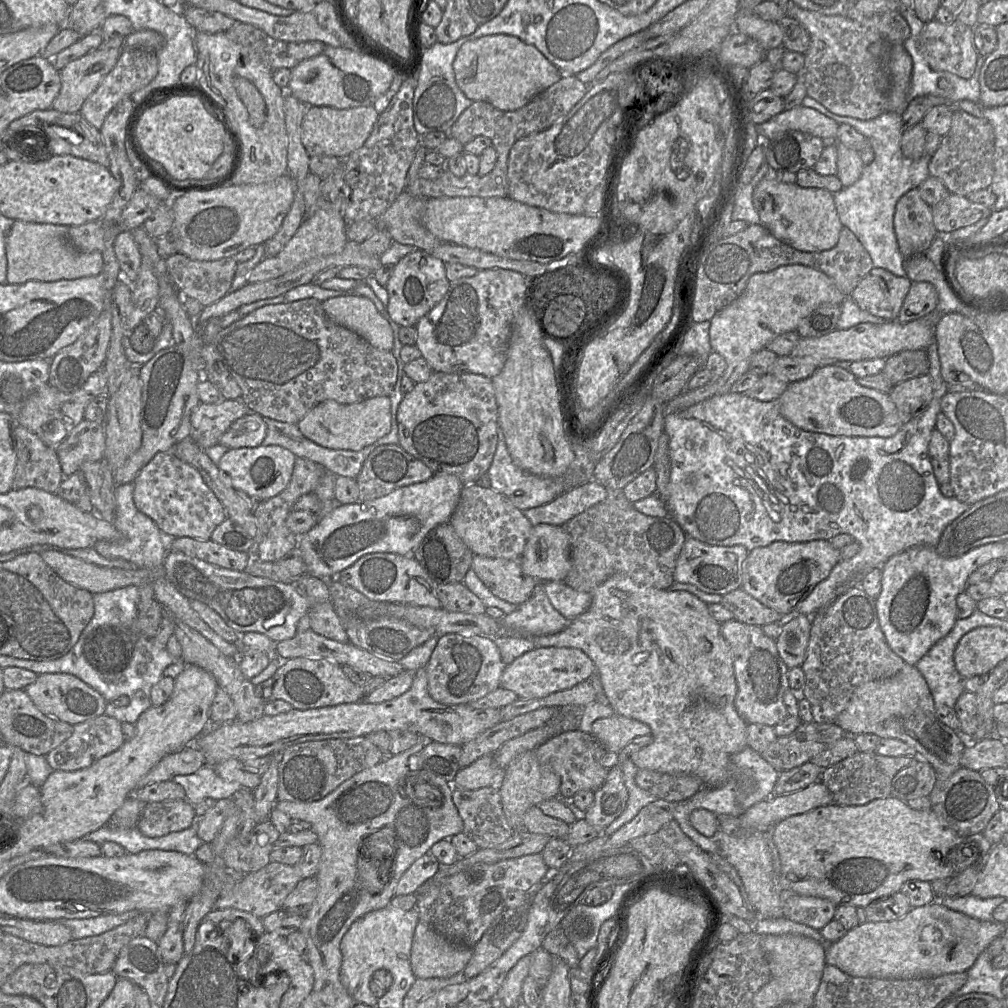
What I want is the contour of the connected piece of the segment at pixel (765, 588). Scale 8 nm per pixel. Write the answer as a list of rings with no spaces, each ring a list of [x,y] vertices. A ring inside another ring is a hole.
[[[829,540],[808,542],[776,541],[768,546],[749,551],[742,564],[742,581],[740,588],[768,608],[785,616],[791,613],[796,605],[803,601],[814,587],[825,580],[833,567],[840,561],[840,549],[835,549]]]

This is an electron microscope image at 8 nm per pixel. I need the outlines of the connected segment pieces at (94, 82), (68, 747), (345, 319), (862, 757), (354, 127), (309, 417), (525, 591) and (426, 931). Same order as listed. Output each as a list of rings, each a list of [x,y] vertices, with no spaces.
[[[97,48],[71,61],[60,70],[61,89],[52,108],[78,113],[86,99],[114,68],[123,48]]]
[[[105,714],[73,725],[71,736],[45,755],[54,771],[76,771],[94,764],[102,757],[116,751],[125,742],[121,723]]]
[[[338,296],[324,300],[322,307],[331,320],[356,332],[375,348],[392,351],[393,330],[369,298]]]
[[[857,752],[822,770],[819,781],[831,792],[837,805],[863,805],[874,799],[890,796],[891,781],[895,774],[909,766],[916,757],[883,756],[875,752]]]
[[[374,105],[348,109],[308,106],[302,121],[302,144],[308,155],[327,155],[345,159],[369,138],[379,117]]]
[[[376,396],[354,404],[340,404],[334,400],[323,401],[309,410],[297,426],[306,438],[320,446],[359,451],[388,434],[391,421],[389,396]]]
[[[473,554],[471,568],[495,596],[517,606],[529,600],[538,581],[523,572],[519,560]]]
[[[419,921],[413,937],[411,968],[416,978],[449,978],[462,971],[472,957],[472,948],[456,944],[423,921]]]

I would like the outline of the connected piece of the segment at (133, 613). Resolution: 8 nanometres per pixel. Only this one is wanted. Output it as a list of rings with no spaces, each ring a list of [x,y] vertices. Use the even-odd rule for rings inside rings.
[[[136,586],[93,594],[94,614],[80,635],[83,645],[101,626],[130,626],[138,614],[138,601],[139,588]]]

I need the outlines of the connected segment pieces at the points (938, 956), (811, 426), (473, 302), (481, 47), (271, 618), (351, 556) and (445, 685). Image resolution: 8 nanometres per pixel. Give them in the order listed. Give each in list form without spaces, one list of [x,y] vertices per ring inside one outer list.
[[[933,901],[921,907],[911,908],[905,916],[893,921],[858,923],[847,930],[839,940],[827,945],[825,962],[850,976],[878,979],[913,979],[966,972],[979,954],[993,940],[1002,936],[1004,929],[1004,923],[995,920],[980,921]]]
[[[835,365],[818,367],[808,378],[789,383],[779,402],[782,416],[809,432],[847,437],[891,437],[903,425],[887,393],[861,386],[851,372]]]
[[[501,268],[479,270],[475,276],[450,282],[442,300],[415,325],[415,345],[433,372],[497,376],[507,359],[514,319],[526,305],[527,288],[526,277]]]
[[[488,35],[465,42],[453,61],[455,81],[472,101],[490,103],[502,111],[515,111],[562,78],[562,73],[534,46],[515,36]]]
[[[167,550],[162,569],[165,579],[189,601],[206,604],[237,632],[261,633],[275,643],[294,637],[299,620],[312,607],[293,584],[222,568],[178,551]]]
[[[434,473],[425,482],[398,488],[375,500],[337,505],[331,513],[319,520],[308,533],[299,537],[298,547],[302,551],[307,574],[319,579],[331,578],[352,566],[362,556],[372,553],[394,553],[411,556],[432,529],[449,522],[456,510],[464,487],[465,485],[455,475]]]
[[[456,633],[443,635],[439,637],[425,666],[428,693],[433,700],[441,704],[467,705],[500,687],[500,678],[506,666],[499,648],[491,638],[462,636]]]

